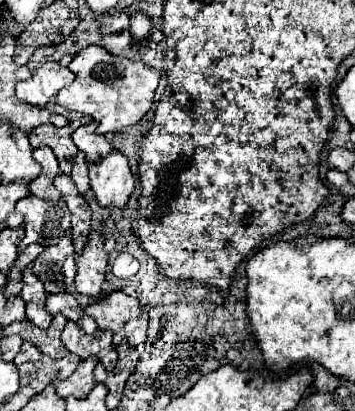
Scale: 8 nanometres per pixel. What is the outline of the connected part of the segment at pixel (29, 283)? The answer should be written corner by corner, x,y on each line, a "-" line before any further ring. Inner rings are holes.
27,267
23,271
23,289
21,289
21,297
27,303
27,319
31,323
35,323
37,327
45,329
51,323
51,315
45,311
45,289
43,283
37,279
37,275
31,271
31,267

